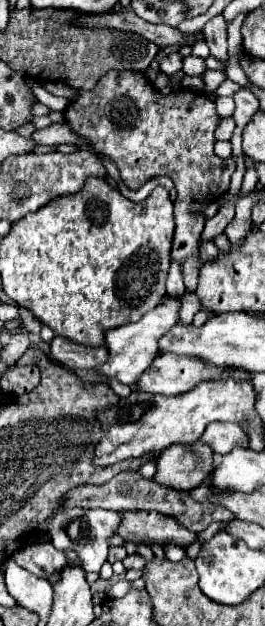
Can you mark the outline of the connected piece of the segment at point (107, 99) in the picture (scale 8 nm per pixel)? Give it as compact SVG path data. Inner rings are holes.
M112 70L110 74L102 76L94 90L78 90L76 100L66 108L66 122L72 130L92 142L100 156L108 156L116 162L124 184L130 190L138 190L146 180L154 176L168 176L174 180L178 190L178 202L174 202L174 244L172 244L172 260L184 262L188 256L198 256L198 242L204 228L204 216L190 212L192 198L194 202L208 204L224 196L230 186L230 176L236 170L232 158L222 160L214 154L214 130L218 126L218 114L212 100L208 100L202 92L192 92L182 88L180 96L174 92L172 96L162 96L140 72L126 72L126 70Z

